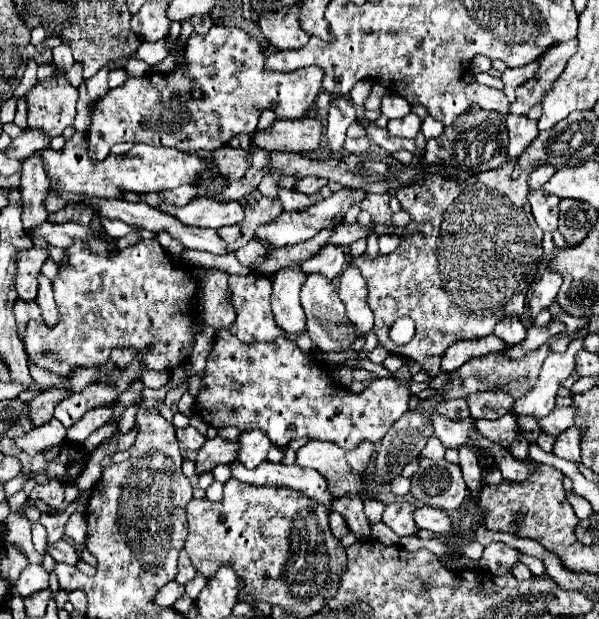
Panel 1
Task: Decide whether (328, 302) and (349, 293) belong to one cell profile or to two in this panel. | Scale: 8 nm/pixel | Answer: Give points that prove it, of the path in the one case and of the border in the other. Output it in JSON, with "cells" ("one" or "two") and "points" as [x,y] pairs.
{"cells":"two","points":[[336,284],[338,296],[346,309],[347,319],[355,324],[359,335]]}

